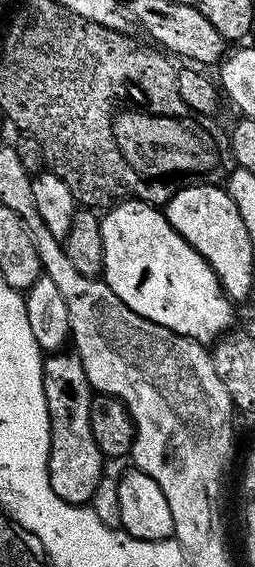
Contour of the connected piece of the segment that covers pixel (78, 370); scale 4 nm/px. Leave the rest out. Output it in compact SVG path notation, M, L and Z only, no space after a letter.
M51 352L43 360L43 387L45 404L49 408L51 425L51 451L47 461L49 484L61 500L75 506L90 503L95 495L97 484L105 477L103 462L105 456L100 452L91 427L92 391L87 385L85 368L74 353Z

